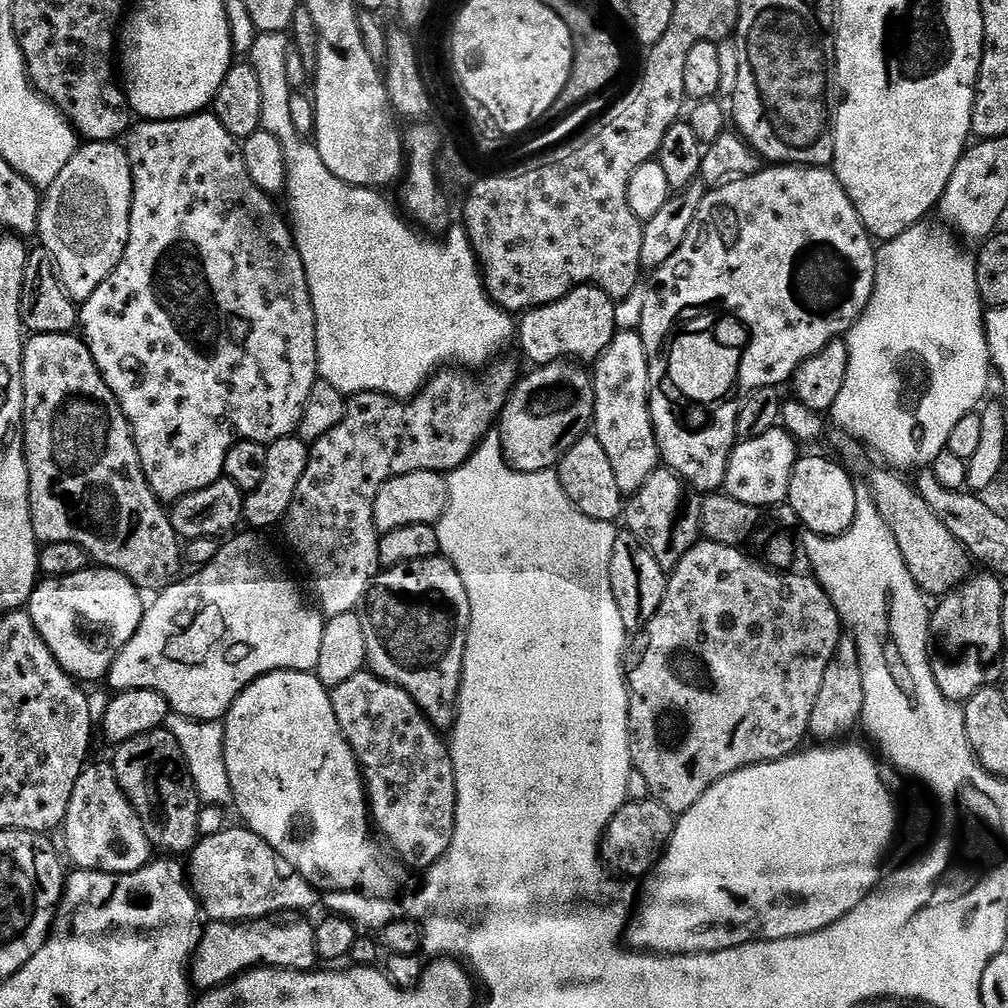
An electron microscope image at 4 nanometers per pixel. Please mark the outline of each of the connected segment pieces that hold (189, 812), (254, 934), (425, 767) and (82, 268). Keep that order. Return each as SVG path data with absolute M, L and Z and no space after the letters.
M167 727L138 734L115 749L116 756L124 760L118 764L120 785L128 801L138 810L153 849L164 854L191 853L196 847L200 830L202 801L196 793L194 778L188 769L178 738Z
M296 914L291 918L265 918L229 922L213 920L200 933L200 941L190 961L190 983L193 989L207 990L229 983L240 973L267 965L269 968L297 968L300 971L317 967L313 921Z
M371 670L346 678L346 682L331 689L330 695L338 726L354 750L356 761L360 763L370 805L370 820L375 831L380 831L388 839L389 846L410 867L419 870L431 868L436 861L444 859L456 833L456 775L449 741L440 737L443 735L436 725L428 719L418 702L406 694L406 690Z
M88 142L83 146L77 147L76 153L70 158L70 162L66 162L66 168L62 170L62 174L58 174L58 178L54 178L54 182L43 193L42 203L40 205L40 226L38 229L38 240L41 240L43 251L52 257L60 277L60 283L67 290L69 296L77 302L83 302L90 298L90 294L94 294L94 290L98 290L98 286L102 286L102 282L106 282L106 278L110 278L110 274L118 266L118 262L122 262L122 254L126 250L126 242L130 238L130 210L132 209L132 167L128 161L128 153L119 143L116 142Z

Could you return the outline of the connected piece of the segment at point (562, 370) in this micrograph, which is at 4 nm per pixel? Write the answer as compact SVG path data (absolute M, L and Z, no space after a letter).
M572 358L552 360L549 364L533 367L529 376L521 375L509 392L508 401L498 417L498 435L504 459L519 472L547 472L555 469L570 446L589 435L596 415L596 395L592 385L593 373L583 367L587 368Z

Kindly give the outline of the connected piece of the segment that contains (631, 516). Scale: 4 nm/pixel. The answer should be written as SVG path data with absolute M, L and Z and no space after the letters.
M661 466L655 468L646 478L646 482L634 493L622 520L627 531L639 537L641 542L654 554L658 566L666 570L674 569L678 562L690 551L695 544L700 543L700 514L698 504L694 499L688 500L689 485L673 468Z

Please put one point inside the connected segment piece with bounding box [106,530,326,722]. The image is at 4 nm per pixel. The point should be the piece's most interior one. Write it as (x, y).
(206, 638)

